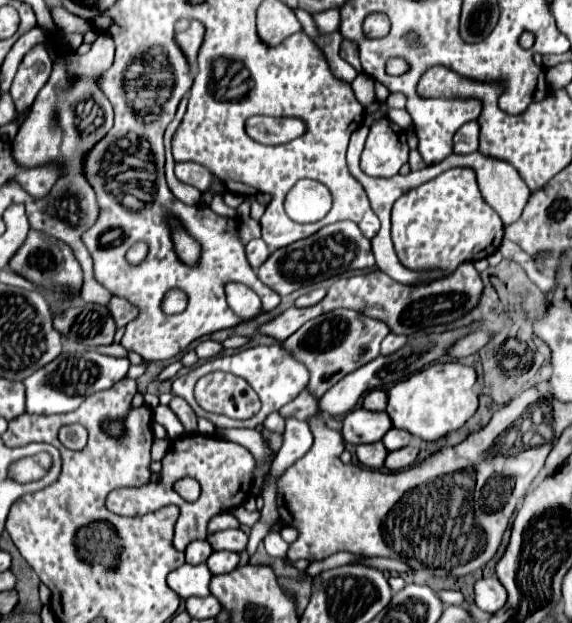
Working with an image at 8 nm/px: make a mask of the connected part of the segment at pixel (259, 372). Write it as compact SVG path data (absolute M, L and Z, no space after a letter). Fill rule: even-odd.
M275 343L275 345L269 345L269 347L241 349L239 353L231 355L231 357L215 357L213 361L207 361L205 365L197 367L197 369L191 369L187 375L177 377L177 379L173 381L173 393L179 395L179 397L183 397L183 399L193 407L193 411L197 413L197 417L209 419L209 421L211 421L215 427L219 427L219 429L221 429L221 427L251 427L251 429L255 429L257 425L261 425L261 423L265 421L265 417L267 417L271 411L279 411L283 405L287 405L289 401L293 401L293 399L301 393L301 389L307 387L307 383L309 383L309 369L307 369L301 361L297 361L297 359L291 355L291 351L287 351L283 345ZM213 371L227 371L227 373L233 373L233 375L245 379L245 381L255 389L255 393L257 393L259 399L261 399L261 409L259 409L259 413L253 415L251 419L239 419L239 421L237 421L237 419L231 419L231 417L225 417L225 415L215 415L215 413L203 411L203 409L197 405L195 397L193 397L193 387L195 387L195 383L197 383L203 375L209 375L209 373L213 373Z

